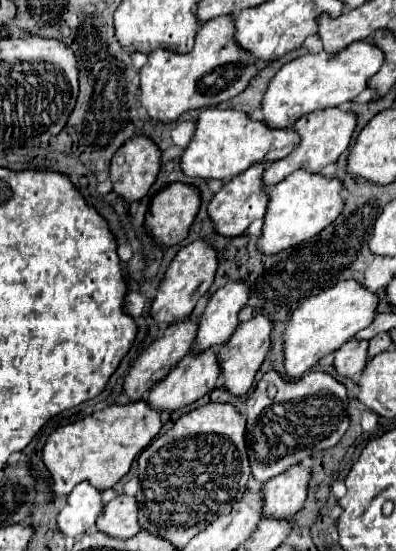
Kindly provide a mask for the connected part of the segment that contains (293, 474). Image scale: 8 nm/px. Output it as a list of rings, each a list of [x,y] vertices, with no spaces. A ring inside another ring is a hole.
[[[295,464],[281,476],[269,480],[263,486],[265,516],[293,518],[307,500],[309,480],[311,480],[311,468],[305,468],[301,464]]]

